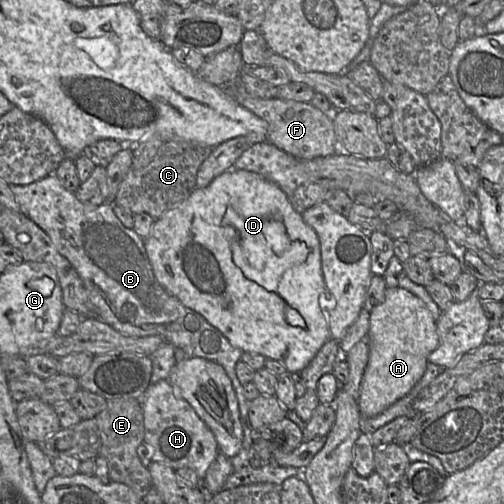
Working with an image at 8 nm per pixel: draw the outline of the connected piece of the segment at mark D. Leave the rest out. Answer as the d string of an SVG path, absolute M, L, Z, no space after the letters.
M232 168L217 176L204 188L195 188L189 197L155 219L150 234L144 239L148 259L161 286L184 306L201 314L242 352L253 352L281 363L287 373L300 373L330 339L330 331L320 307L320 295L326 291L321 269L320 242L317 233L307 225L288 201L284 192L263 176L246 170Z

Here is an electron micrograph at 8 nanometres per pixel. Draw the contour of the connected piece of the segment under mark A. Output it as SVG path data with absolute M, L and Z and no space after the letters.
M387 287L385 299L372 308L367 334L369 359L357 402L362 418L372 418L404 397L423 376L429 354L439 345L436 320L425 303L401 287Z

